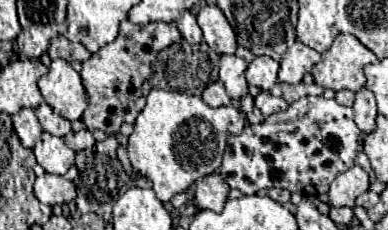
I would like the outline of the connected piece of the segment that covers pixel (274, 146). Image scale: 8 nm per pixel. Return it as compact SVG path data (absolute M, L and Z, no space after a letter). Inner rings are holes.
M304 96L286 110L264 118L260 124L246 124L240 134L230 136L220 174L230 188L238 188L248 196L264 188L286 188L302 196L322 196L338 174L354 166L360 130L352 118L352 108L336 100Z

